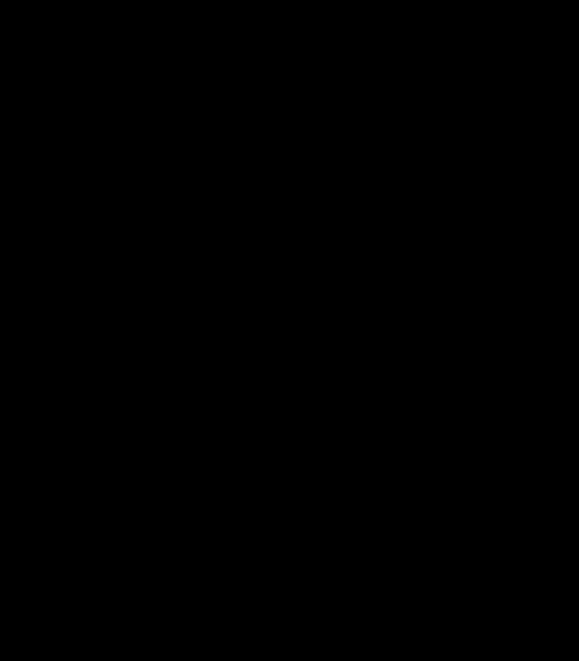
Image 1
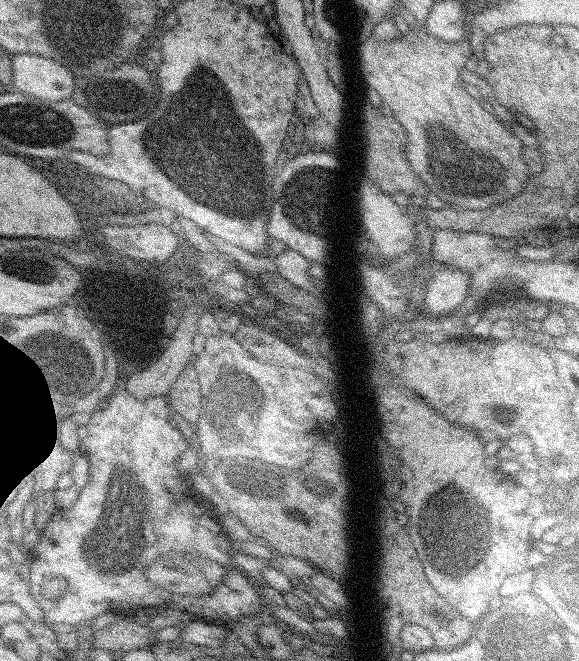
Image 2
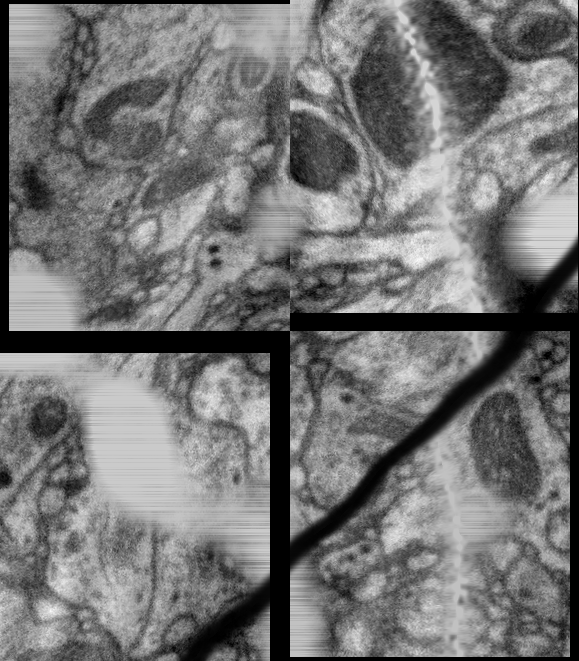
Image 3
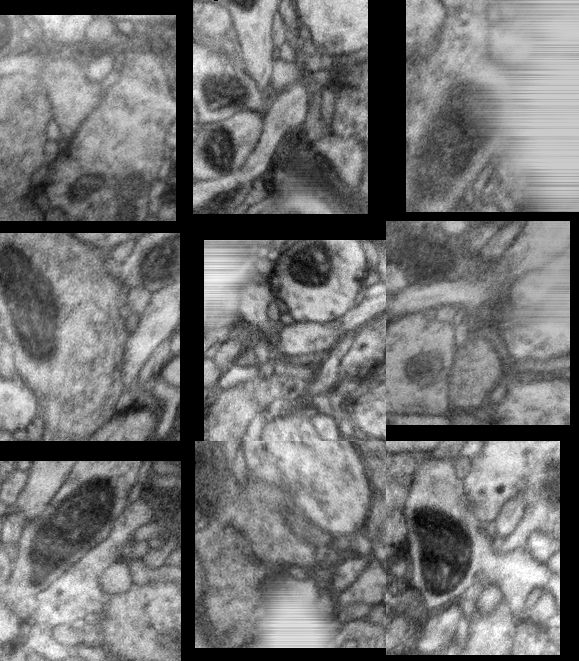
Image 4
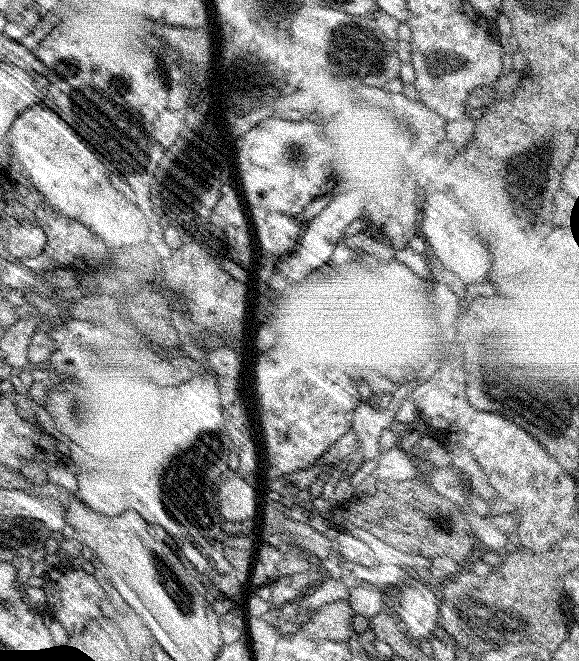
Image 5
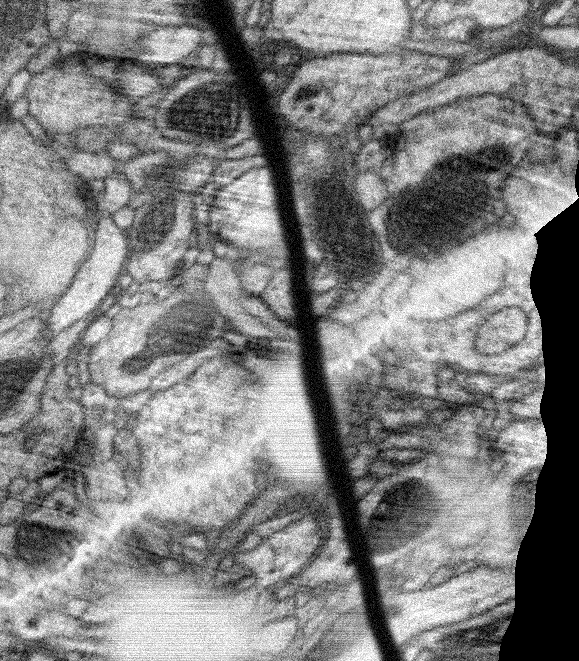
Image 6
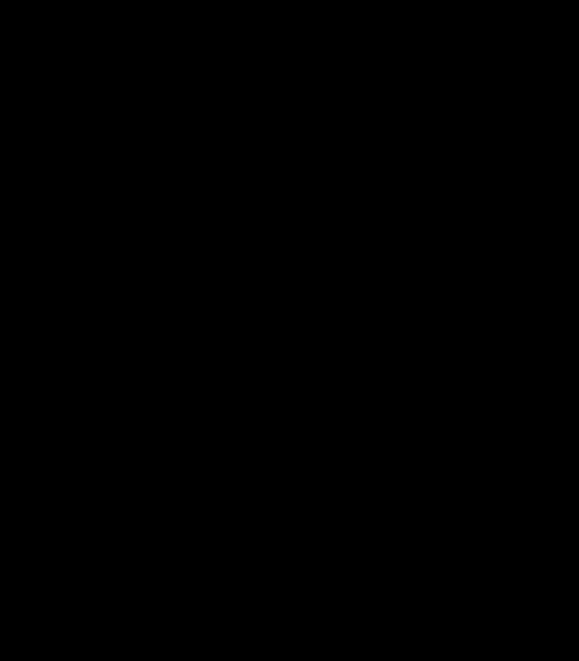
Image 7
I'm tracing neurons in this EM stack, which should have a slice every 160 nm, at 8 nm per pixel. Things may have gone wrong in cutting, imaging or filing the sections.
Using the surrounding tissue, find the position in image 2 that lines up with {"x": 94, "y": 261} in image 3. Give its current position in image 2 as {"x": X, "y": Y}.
{"x": 511, "y": 281}

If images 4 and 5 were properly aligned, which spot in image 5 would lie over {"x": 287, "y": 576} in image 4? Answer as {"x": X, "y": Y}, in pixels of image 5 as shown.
{"x": 325, "y": 495}

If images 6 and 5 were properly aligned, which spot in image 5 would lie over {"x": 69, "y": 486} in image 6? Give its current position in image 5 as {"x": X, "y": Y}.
{"x": 419, "y": 468}

